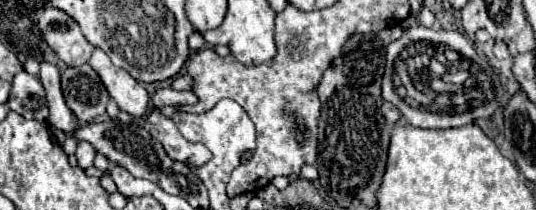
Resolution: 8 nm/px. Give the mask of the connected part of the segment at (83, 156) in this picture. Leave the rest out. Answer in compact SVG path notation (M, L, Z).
M80 144L78 146L78 150L76 150L76 158L78 158L78 166L82 168L82 170L86 170L86 168L90 168L92 166L92 160L94 160L94 150L88 146L86 148L86 144Z

